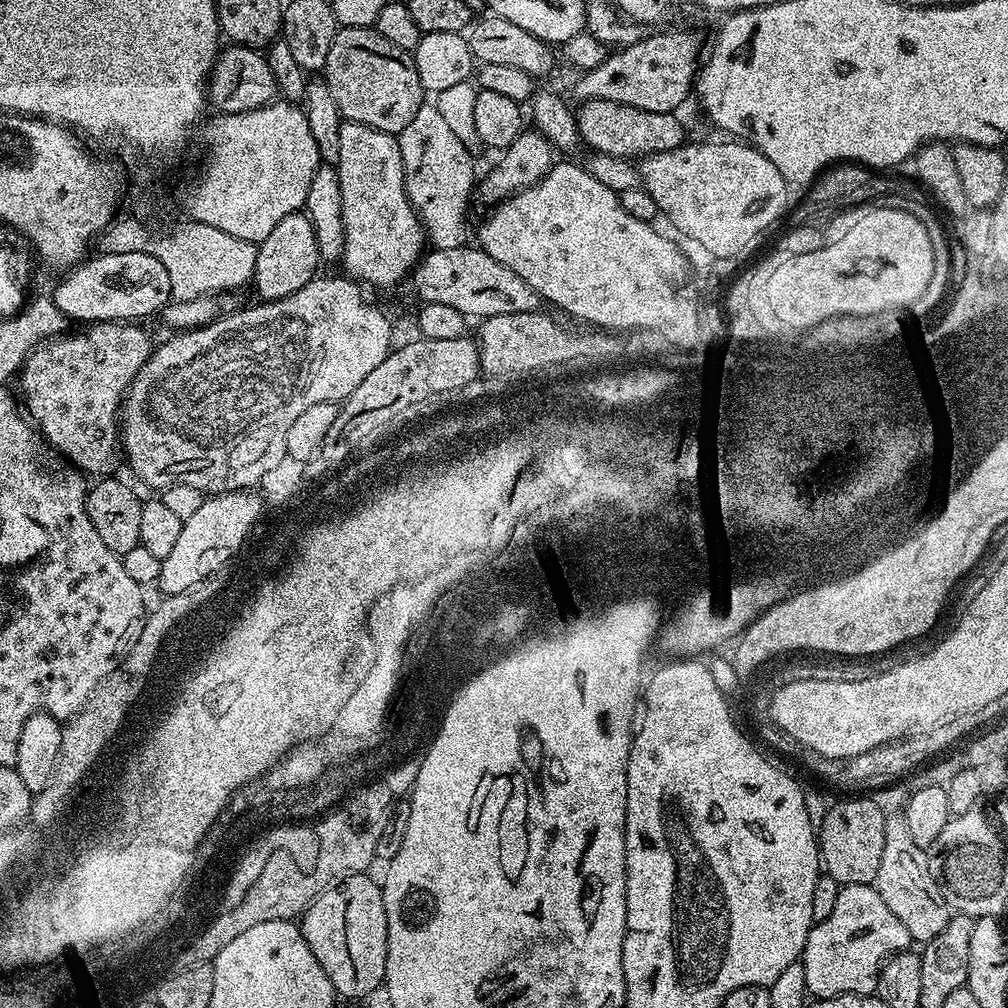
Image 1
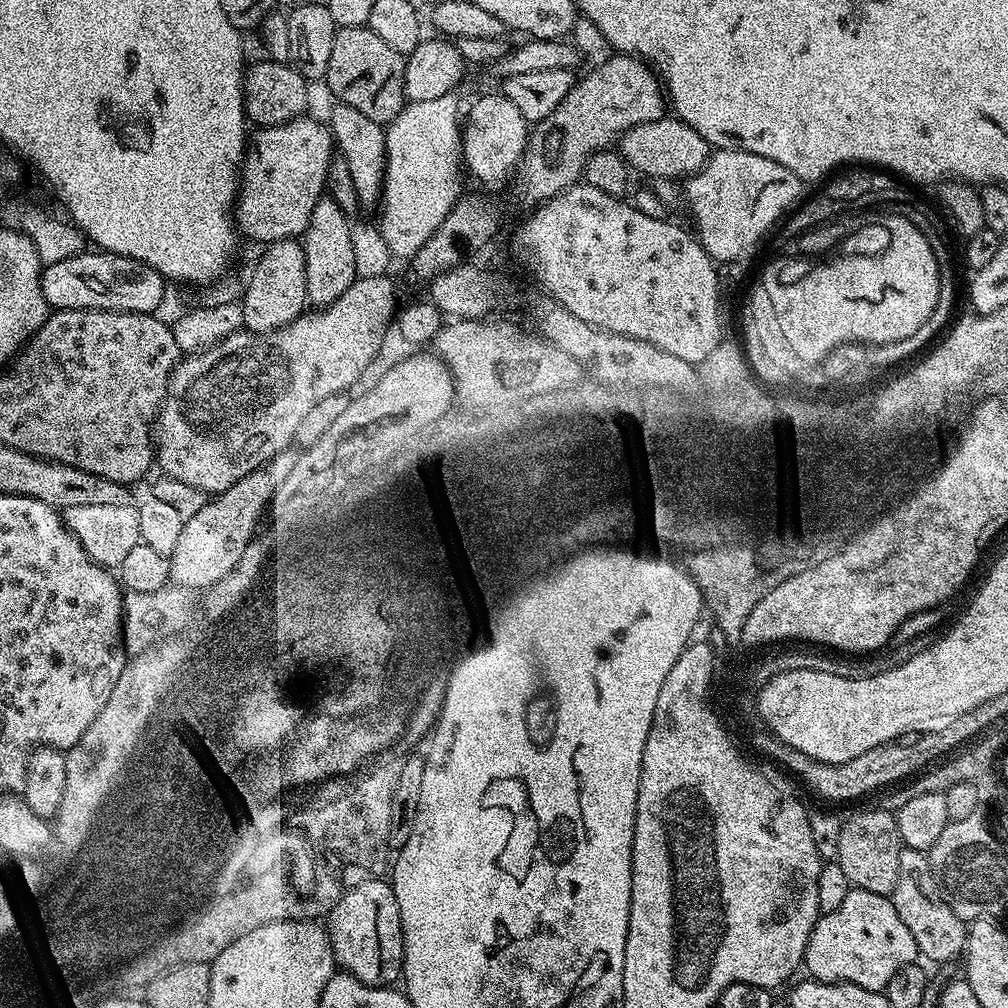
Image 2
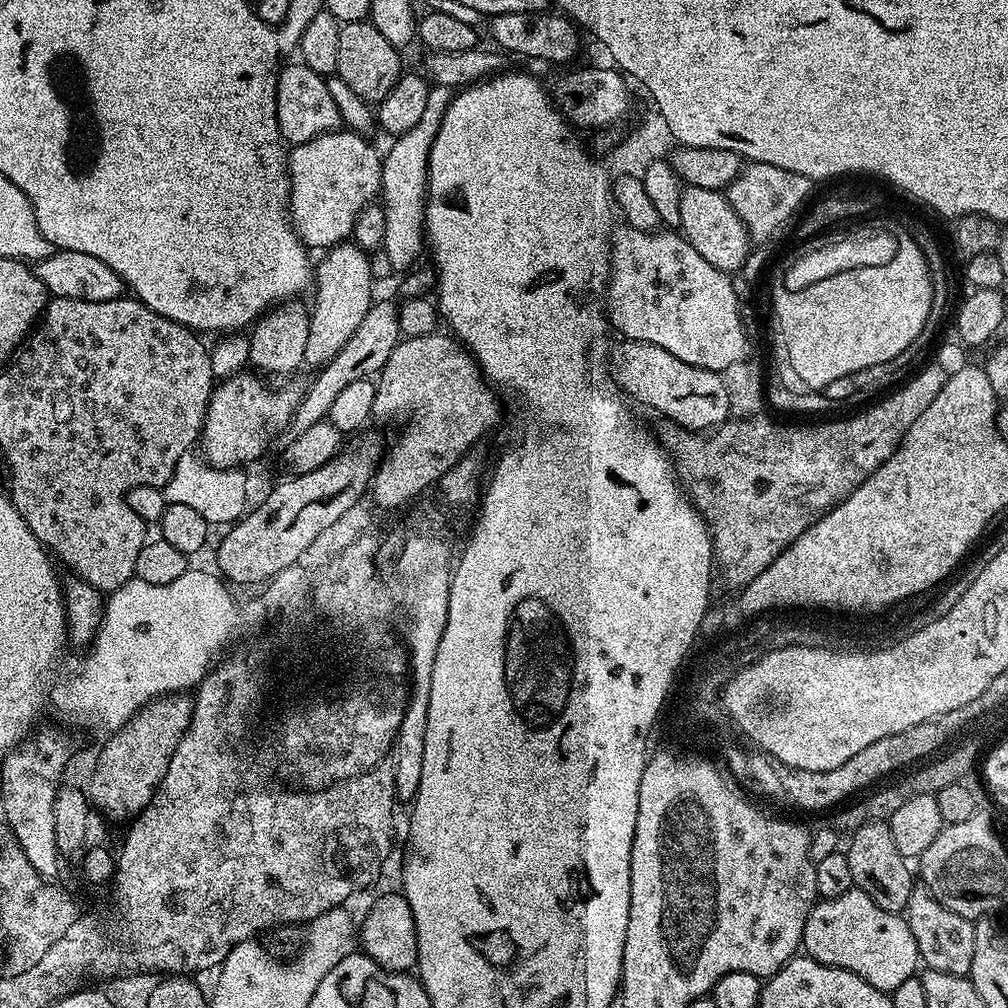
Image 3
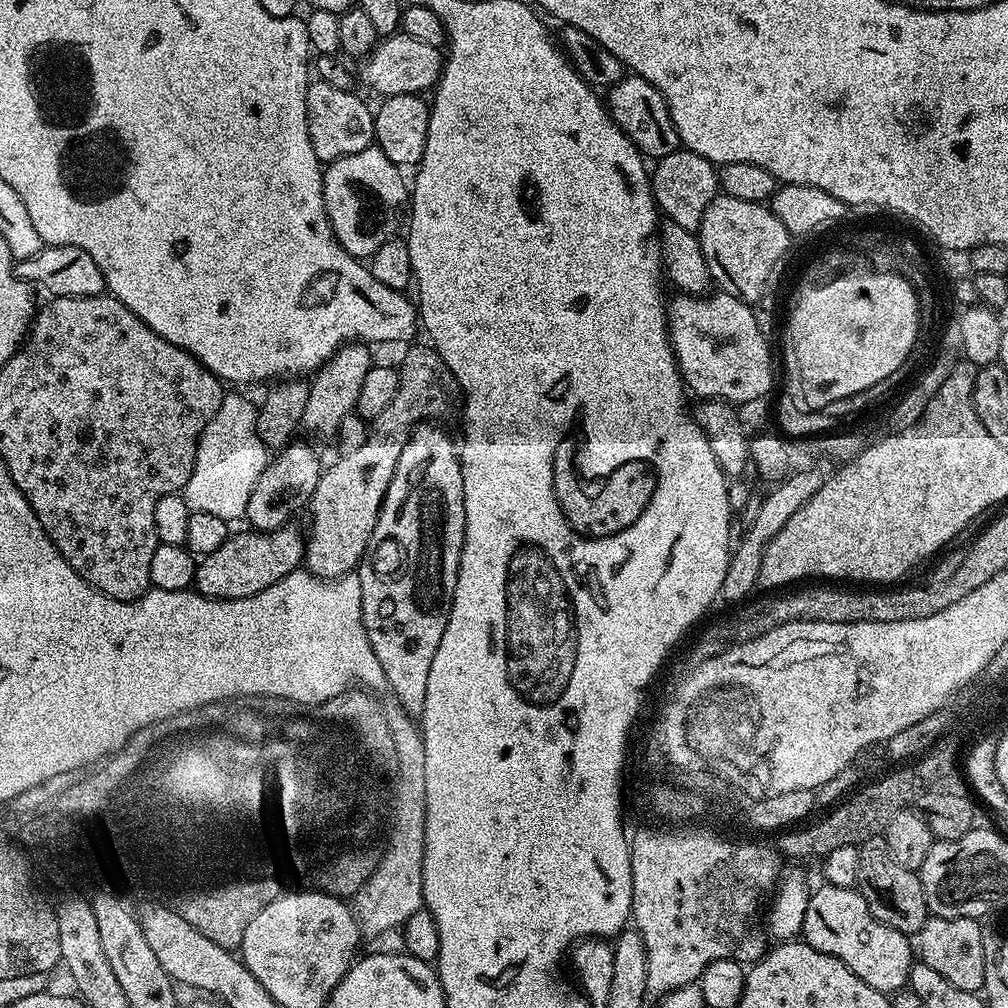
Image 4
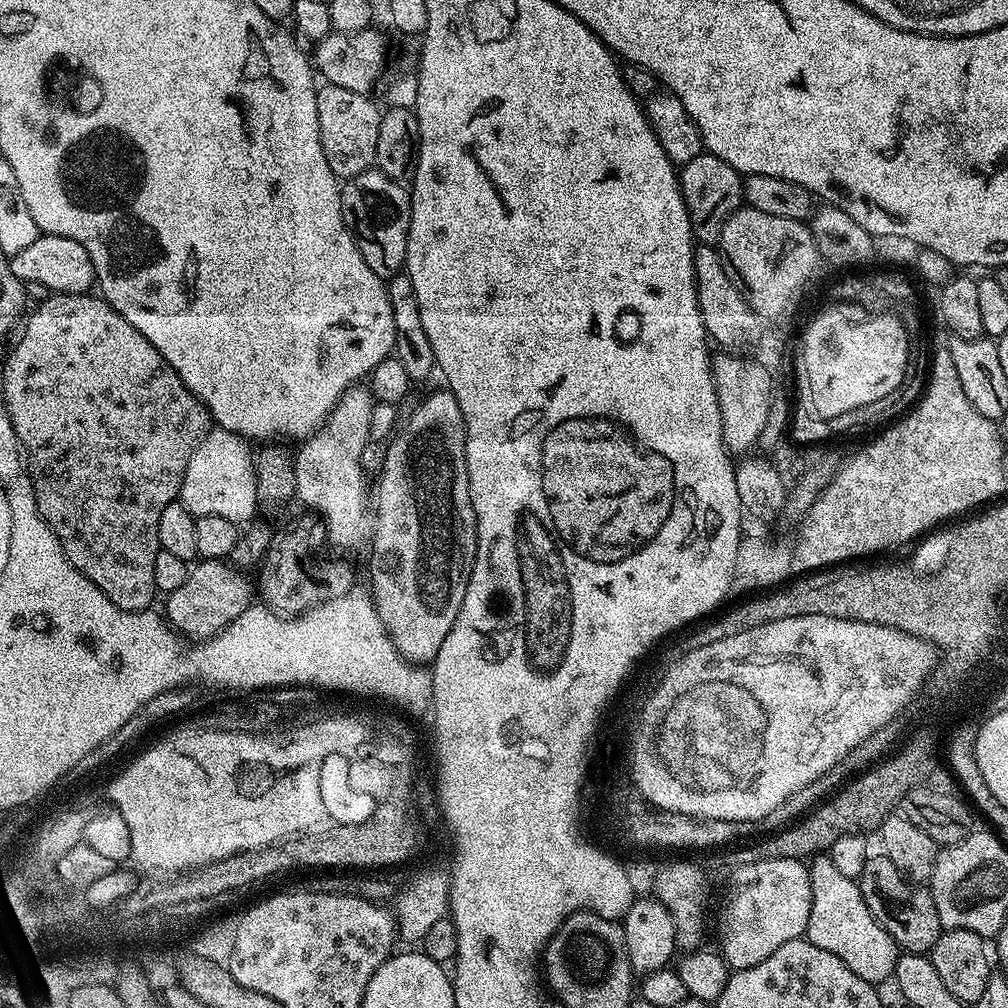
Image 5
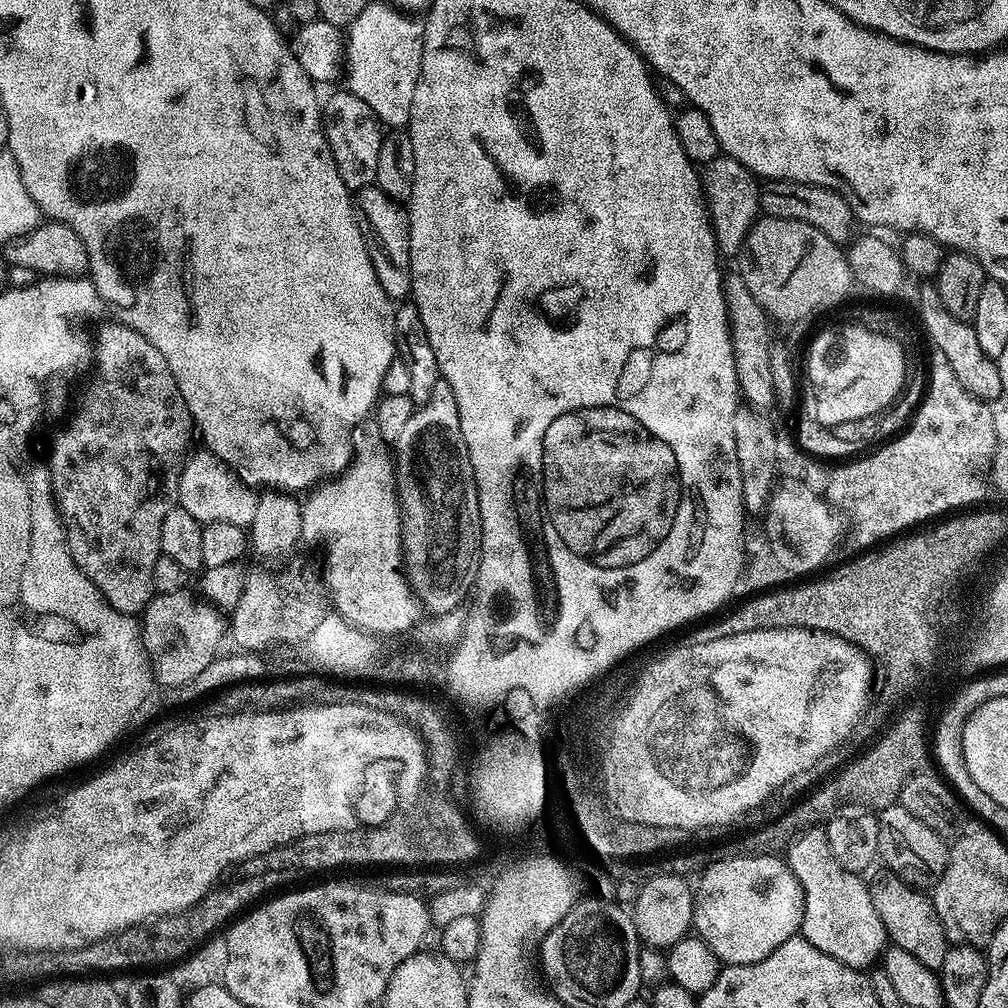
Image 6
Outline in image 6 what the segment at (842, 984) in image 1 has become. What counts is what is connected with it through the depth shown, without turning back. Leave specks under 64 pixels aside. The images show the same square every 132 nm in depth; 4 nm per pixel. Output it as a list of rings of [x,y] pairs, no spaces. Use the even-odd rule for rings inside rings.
[[[817,826],[804,832],[793,842],[786,853],[786,859],[794,878],[804,891],[804,917],[800,923],[800,932],[805,940],[810,942],[822,954],[842,962],[846,966],[857,970],[868,970],[872,963],[879,961],[889,943],[886,930],[882,926],[882,918],[878,918],[878,910],[874,910],[874,902],[870,902],[868,885],[855,872],[847,872],[834,858],[834,850],[830,850],[827,831]]]

